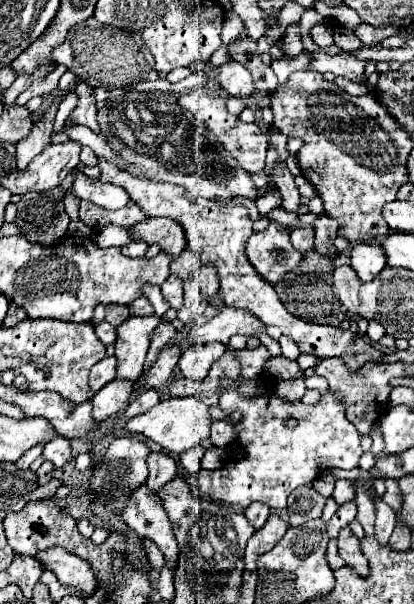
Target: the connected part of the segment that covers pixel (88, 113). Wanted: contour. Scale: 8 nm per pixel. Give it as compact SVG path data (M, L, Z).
M81 82L75 90L77 94L77 106L73 108L73 112L69 114L67 122L69 124L79 124L79 126L87 126L93 132L99 132L99 124L97 124L97 108L95 108L95 96L93 96L93 88L87 82Z

